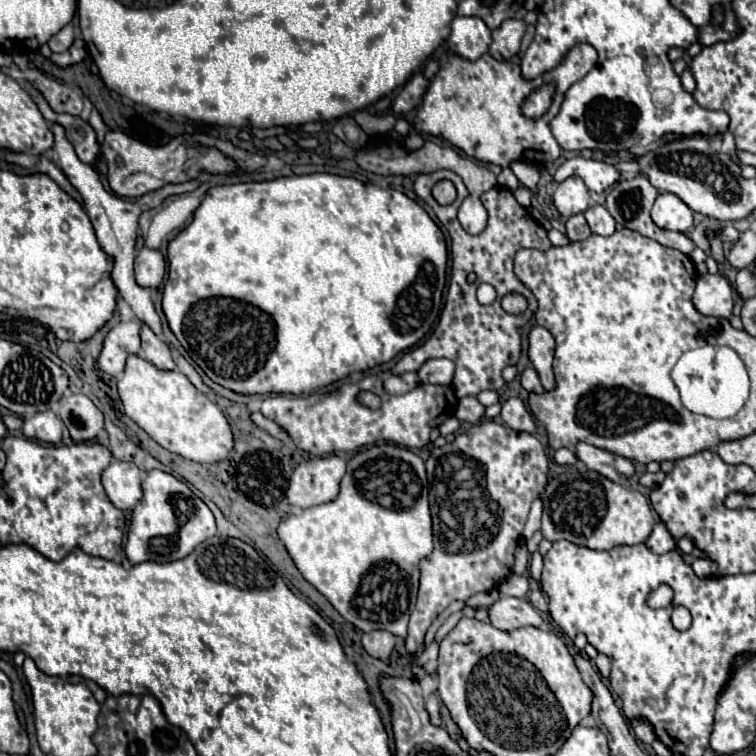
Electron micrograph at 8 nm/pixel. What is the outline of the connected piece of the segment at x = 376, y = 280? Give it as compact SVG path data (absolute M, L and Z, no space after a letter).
M328 173L218 185L208 189L206 197L194 211L192 223L168 243L168 281L162 293L162 311L180 345L214 383L242 395L302 395L326 387L336 379L350 375L352 371L366 371L370 367L382 365L408 347L416 345L440 315L442 291L446 285L446 259L446 241L438 225L416 201L394 189L380 189L372 183Z

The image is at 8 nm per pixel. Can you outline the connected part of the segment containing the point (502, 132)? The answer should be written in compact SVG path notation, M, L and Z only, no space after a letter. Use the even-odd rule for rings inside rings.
M580 43L570 49L566 59L552 71L524 81L520 67L510 61L496 61L492 55L482 55L476 61L468 61L458 55L444 55L440 59L440 71L432 79L422 107L418 109L412 127L418 133L428 133L434 137L448 139L454 147L462 149L468 157L474 157L482 163L500 165L501 173L497 177L500 187L516 190L520 182L513 174L510 164L514 161L538 165L548 163L560 157L562 147L554 139L548 123L558 113L566 89L580 81L596 65L596 49L592 45ZM552 83L554 95L550 109L538 117L526 117L522 113L522 101L526 101L536 89Z

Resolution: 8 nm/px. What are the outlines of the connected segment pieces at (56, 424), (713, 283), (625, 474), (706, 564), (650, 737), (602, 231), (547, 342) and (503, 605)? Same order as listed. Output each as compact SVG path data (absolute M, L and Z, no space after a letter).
M44 411L44 413L36 413L36 415L28 417L24 421L24 429L22 431L24 431L24 435L28 439L38 439L38 441L56 445L56 443L62 441L64 423L52 411Z
M702 275L696 283L692 303L702 315L730 319L734 307L732 287L722 275Z
M588 443L576 445L576 457L580 461L584 461L588 469L592 469L616 483L624 483L634 475L634 463L630 459L614 455L604 449L598 449Z
M696 559L694 563L692 563L692 569L694 569L694 573L698 575L698 577L710 577L710 575L714 575L716 573L716 563L712 563L712 561L708 561L708 559Z
M632 719L632 729L634 729L634 735L642 741L642 743L652 743L656 739L654 735L654 727L646 721L646 719Z
M592 205L586 213L586 221L596 235L612 235L616 231L616 221L614 217L606 211L602 205Z
M534 325L528 333L528 359L532 367L536 369L540 383L544 389L552 389L554 385L554 373L552 373L552 361L554 361L554 337L548 333L548 329Z
M500 597L490 609L492 625L502 631L512 631L518 627L542 625L540 613L532 607L528 599L516 599L516 597Z

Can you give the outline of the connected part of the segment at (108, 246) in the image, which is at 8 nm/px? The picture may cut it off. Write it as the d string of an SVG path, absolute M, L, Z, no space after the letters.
M52 125L50 131L54 133L54 153L52 153L52 161L66 173L66 177L70 179L70 183L78 189L78 193L82 195L84 199L84 207L86 207L86 213L94 225L94 231L96 231L96 239L102 247L102 251L106 255L110 255L114 259L114 267L112 267L112 281L120 293L120 297L132 307L132 311L138 315L138 319L142 319L156 335L162 335L160 331L160 317L158 313L154 311L154 305L152 305L152 299L150 299L150 289L144 289L140 287L136 281L134 281L134 243L136 243L136 231L138 231L138 217L143 210L151 208L151 201L157 200L155 194L147 194L138 200L122 199L116 195L110 195L108 191L104 191L96 171L92 165L84 165L70 141L64 137L64 129L60 129L60 125Z

